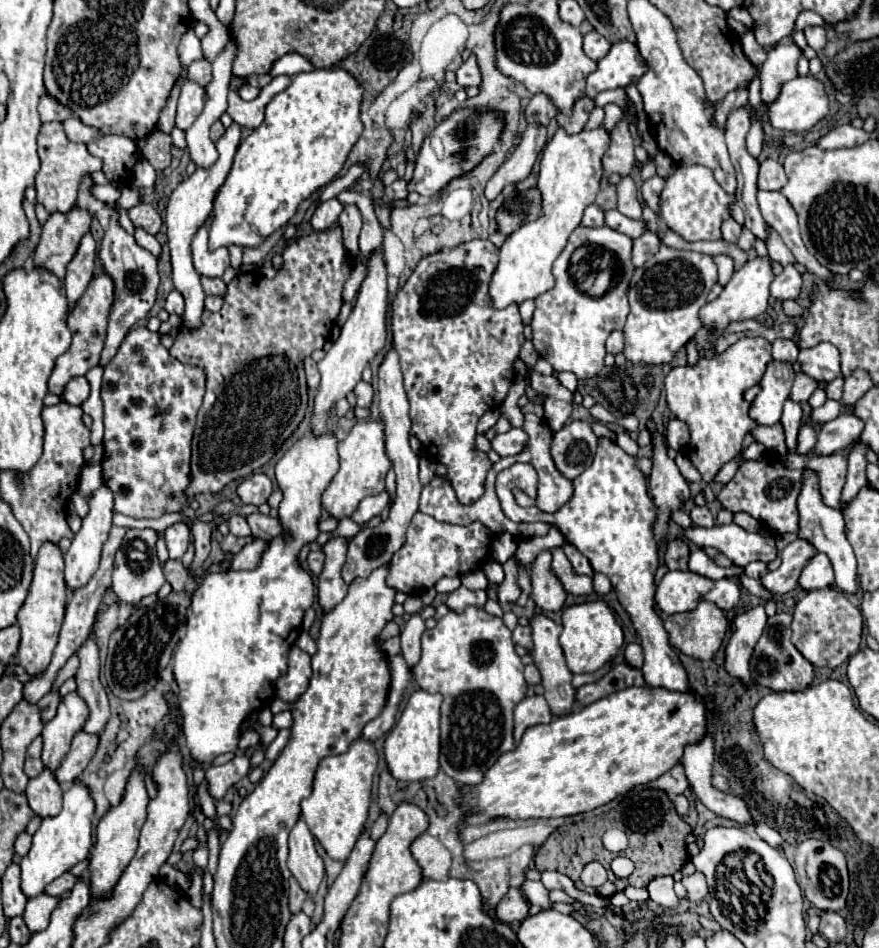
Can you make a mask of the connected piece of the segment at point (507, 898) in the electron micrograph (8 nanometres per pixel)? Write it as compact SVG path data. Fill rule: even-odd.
M509 888L509 892L503 896L503 900L495 906L495 918L503 924L521 922L529 916L529 904L525 898L521 898L519 888Z

